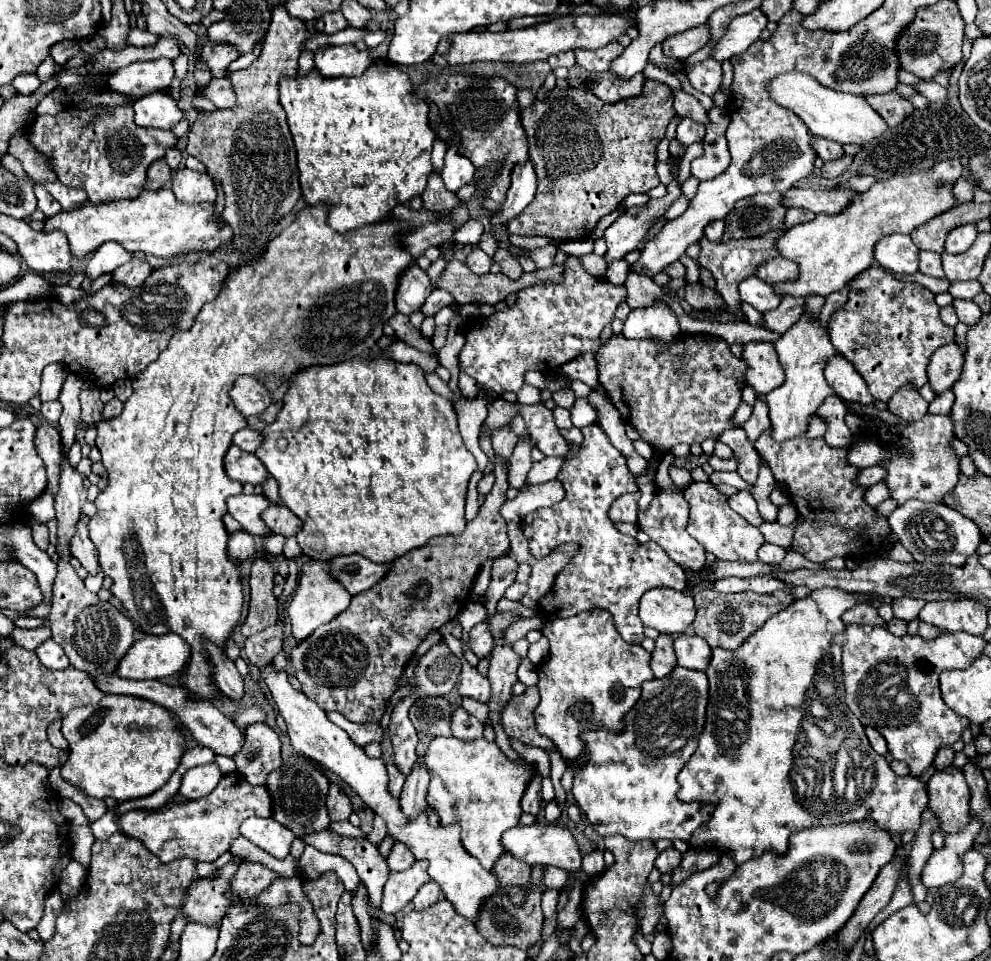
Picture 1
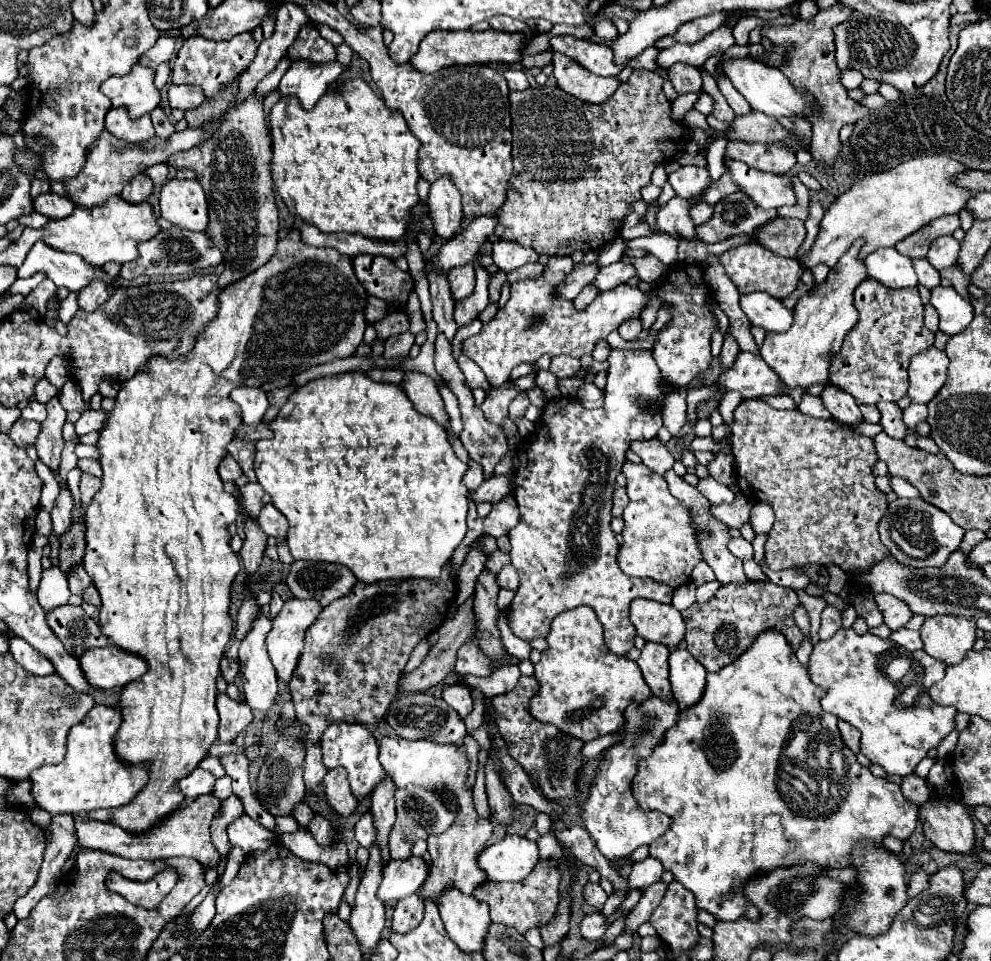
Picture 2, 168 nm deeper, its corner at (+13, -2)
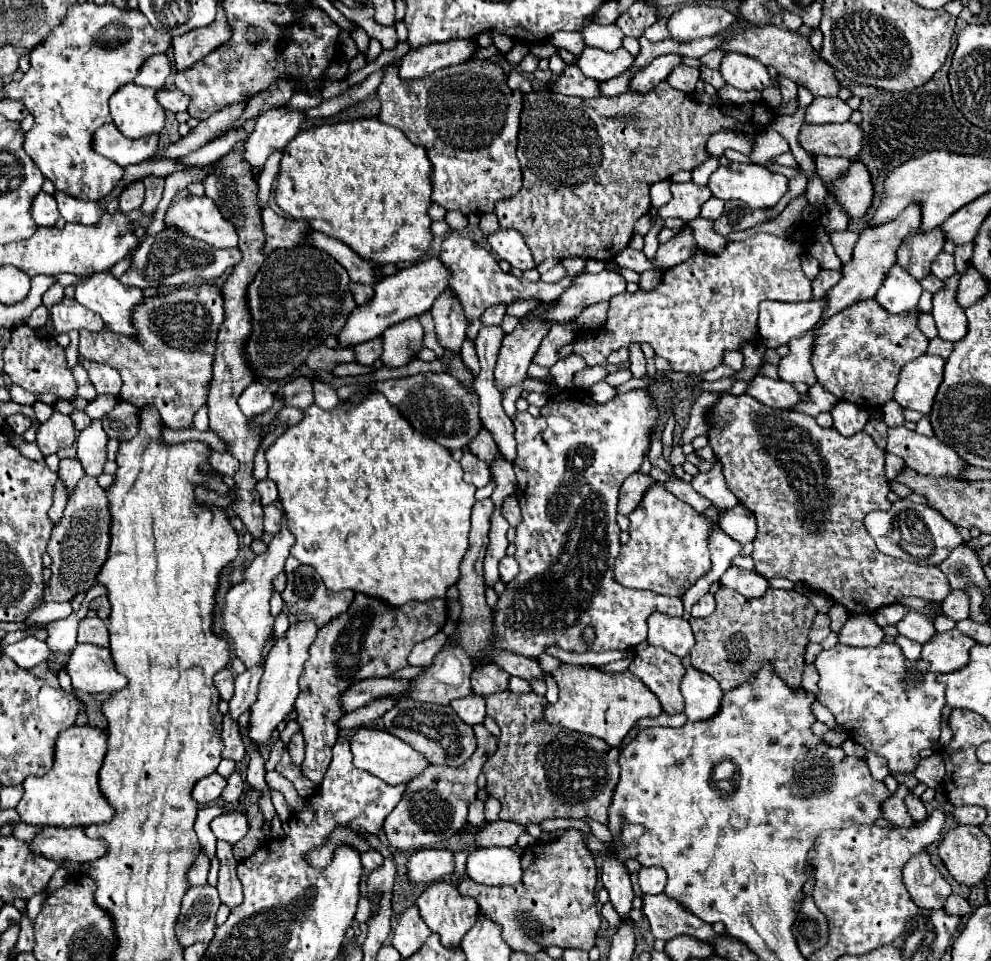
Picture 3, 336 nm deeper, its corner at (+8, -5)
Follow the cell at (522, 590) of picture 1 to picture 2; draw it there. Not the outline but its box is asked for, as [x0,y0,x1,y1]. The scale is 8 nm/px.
[497,563,519,591]

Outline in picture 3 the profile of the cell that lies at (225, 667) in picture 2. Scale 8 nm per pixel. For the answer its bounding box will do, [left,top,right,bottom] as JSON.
[214,668,234,700]

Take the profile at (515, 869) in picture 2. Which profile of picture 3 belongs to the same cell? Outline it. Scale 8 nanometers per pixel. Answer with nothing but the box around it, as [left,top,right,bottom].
[466,848,522,886]

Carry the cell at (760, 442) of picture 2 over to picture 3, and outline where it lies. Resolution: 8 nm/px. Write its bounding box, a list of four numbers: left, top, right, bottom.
[708,394,950,616]

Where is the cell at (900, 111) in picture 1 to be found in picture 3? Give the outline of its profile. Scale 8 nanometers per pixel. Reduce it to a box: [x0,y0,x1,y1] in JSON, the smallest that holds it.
[722,26,840,98]

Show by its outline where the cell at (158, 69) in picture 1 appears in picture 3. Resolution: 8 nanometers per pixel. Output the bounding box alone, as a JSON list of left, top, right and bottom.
[110,82,164,138]

